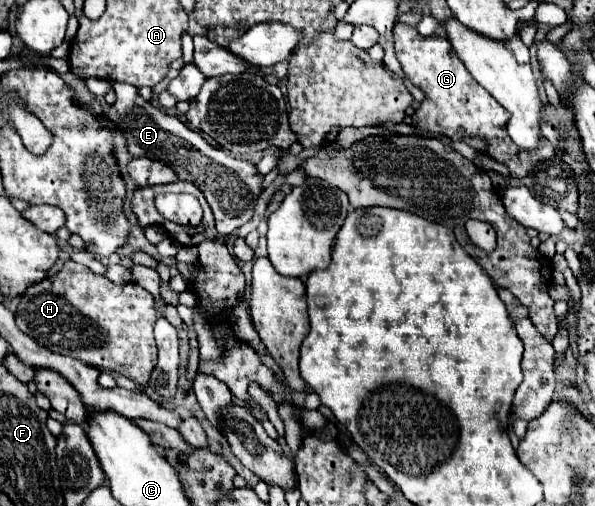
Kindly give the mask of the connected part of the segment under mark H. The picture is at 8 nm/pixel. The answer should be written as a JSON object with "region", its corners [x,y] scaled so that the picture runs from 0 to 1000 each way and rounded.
{"region":[[[124,516],[108,520],[104,536],[97,536],[94,547],[74,551],[71,559],[47,567],[27,615],[27,638],[34,654],[61,670],[71,686],[81,686],[84,694],[101,702],[134,709],[158,725],[178,725],[185,733],[205,737],[235,761],[249,757],[252,737],[262,725],[266,698],[262,698],[262,674],[255,658],[262,638],[259,587],[232,559],[195,563],[182,547],[161,543],[148,528]]]}

